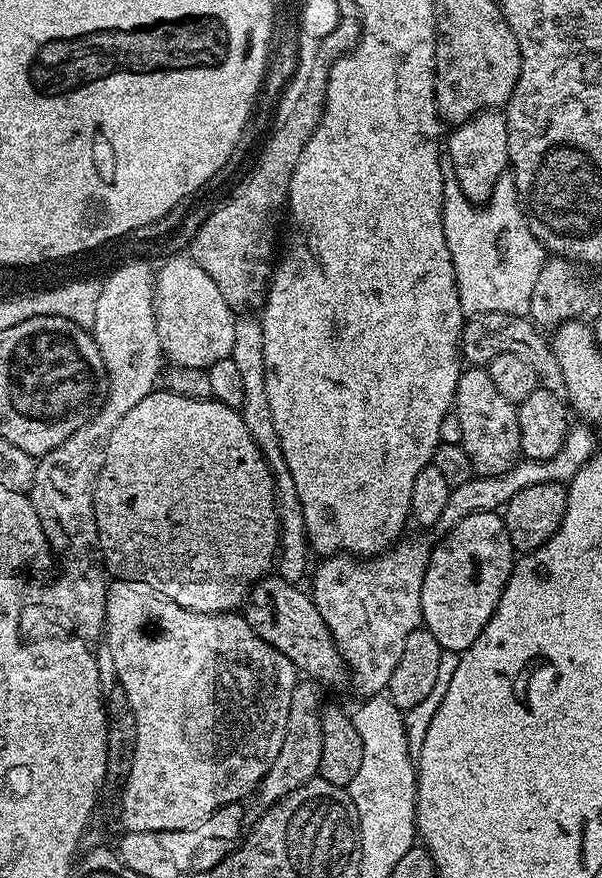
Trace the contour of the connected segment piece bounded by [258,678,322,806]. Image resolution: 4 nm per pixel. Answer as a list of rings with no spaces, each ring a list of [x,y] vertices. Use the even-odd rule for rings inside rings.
[[[304,678],[296,685],[290,698],[290,714],[286,718],[286,734],[278,758],[274,758],[272,769],[260,785],[259,795],[264,795],[265,805],[271,806],[283,796],[290,795],[298,786],[317,779],[322,762],[322,726],[320,725],[321,685],[317,681]]]

